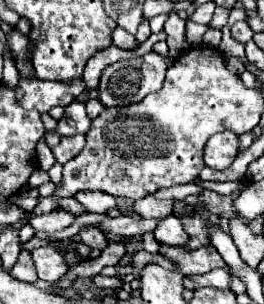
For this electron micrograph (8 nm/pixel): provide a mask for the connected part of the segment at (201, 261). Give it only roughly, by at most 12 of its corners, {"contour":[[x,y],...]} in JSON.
{"contour":[[211,245],[193,251],[185,247],[163,247],[183,275],[227,269]]}

